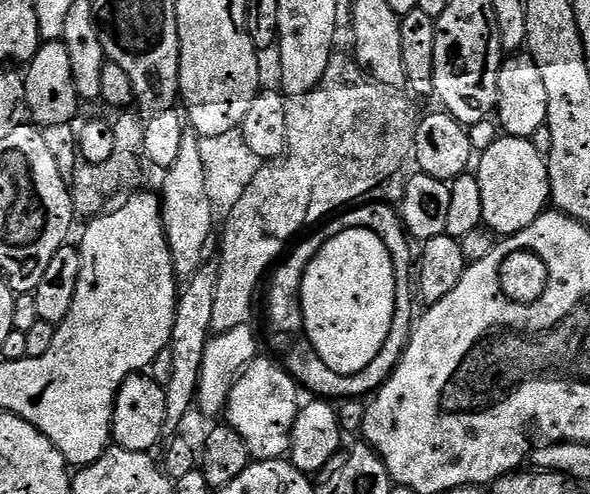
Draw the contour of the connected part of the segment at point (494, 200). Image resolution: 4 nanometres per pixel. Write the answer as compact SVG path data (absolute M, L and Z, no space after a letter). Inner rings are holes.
M499 136L489 148L481 151L476 162L476 177L484 203L482 221L495 235L509 236L528 228L550 202L550 167L529 138Z

